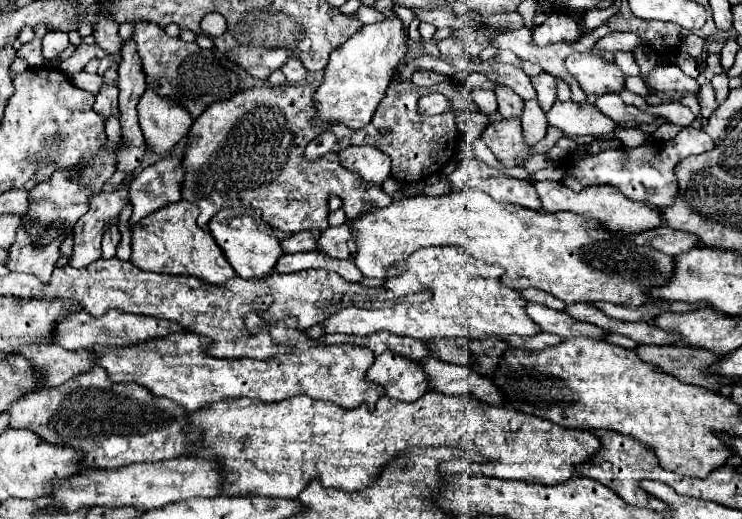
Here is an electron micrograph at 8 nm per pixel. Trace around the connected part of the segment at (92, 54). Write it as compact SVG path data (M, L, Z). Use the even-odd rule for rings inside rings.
M80 44L74 51L74 53L66 60L64 60L59 69L66 73L68 76L83 71L85 65L93 58L102 59L107 54L98 45Z

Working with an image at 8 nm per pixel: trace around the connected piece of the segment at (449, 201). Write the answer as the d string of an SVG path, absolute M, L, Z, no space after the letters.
M463 189L459 193L449 193L443 197L419 195L399 199L389 207L371 209L369 213L363 213L359 219L347 223L353 227L359 245L353 261L365 277L397 277L399 271L395 269L395 263L405 261L417 249L431 245L455 245L463 247L475 259L503 267L505 277L501 281L517 291L535 287L545 293L551 293L567 305L609 301L617 305L641 307L647 301L655 301L645 299L645 287L661 287L661 283L669 283L669 271L673 271L673 259L669 255L653 251L653 247L635 245L633 239L625 237L619 231L609 231L607 227L601 227L601 223L593 223L573 213L545 213L525 209L521 205L499 203L479 189Z

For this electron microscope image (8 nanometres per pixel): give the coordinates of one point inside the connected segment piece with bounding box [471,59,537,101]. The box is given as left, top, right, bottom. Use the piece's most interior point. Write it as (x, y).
(501, 73)

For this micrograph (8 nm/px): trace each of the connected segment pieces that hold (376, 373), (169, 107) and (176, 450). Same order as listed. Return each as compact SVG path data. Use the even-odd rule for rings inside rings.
M385 351L375 357L373 365L367 371L367 379L379 383L387 397L399 401L417 401L431 389L431 383L415 359L405 359L397 353Z
M147 89L141 97L137 111L145 143L155 155L171 151L187 135L193 123L191 115L181 105L159 97L151 89Z
M95 365L89 373L77 375L61 387L47 387L25 395L9 409L13 429L29 429L49 443L85 451L87 461L95 467L121 467L125 463L153 463L181 457L185 451L185 409L165 397L155 397L137 383L111 383L107 371Z

